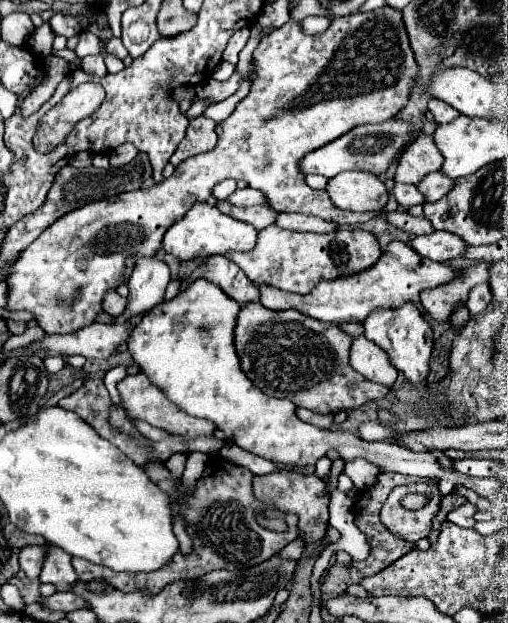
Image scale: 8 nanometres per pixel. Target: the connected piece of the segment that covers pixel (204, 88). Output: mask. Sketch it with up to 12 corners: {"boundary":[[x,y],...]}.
{"boundary":[[237,70],[225,82],[209,78],[197,86],[197,98],[229,98],[243,82]]}

